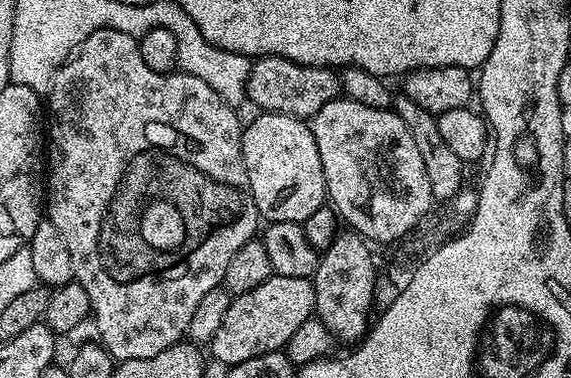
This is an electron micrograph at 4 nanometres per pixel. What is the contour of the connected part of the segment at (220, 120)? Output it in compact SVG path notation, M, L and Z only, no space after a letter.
M111 27L96 29L78 46L73 56L66 60L50 83L50 115L54 118L54 128L50 135L50 215L48 222L56 225L72 253L74 279L84 289L88 289L93 322L98 322L98 335L103 347L115 361L130 358L152 358L179 342L189 332L192 313L200 305L204 293L216 289L226 278L228 261L236 257L236 249L255 238L254 231L260 224L260 216L254 199L250 195L250 182L246 166L242 160L243 120L238 120L239 112L221 99L200 77L185 73L168 75L168 81L154 77L148 65L140 63L138 39L128 33L120 33Z

